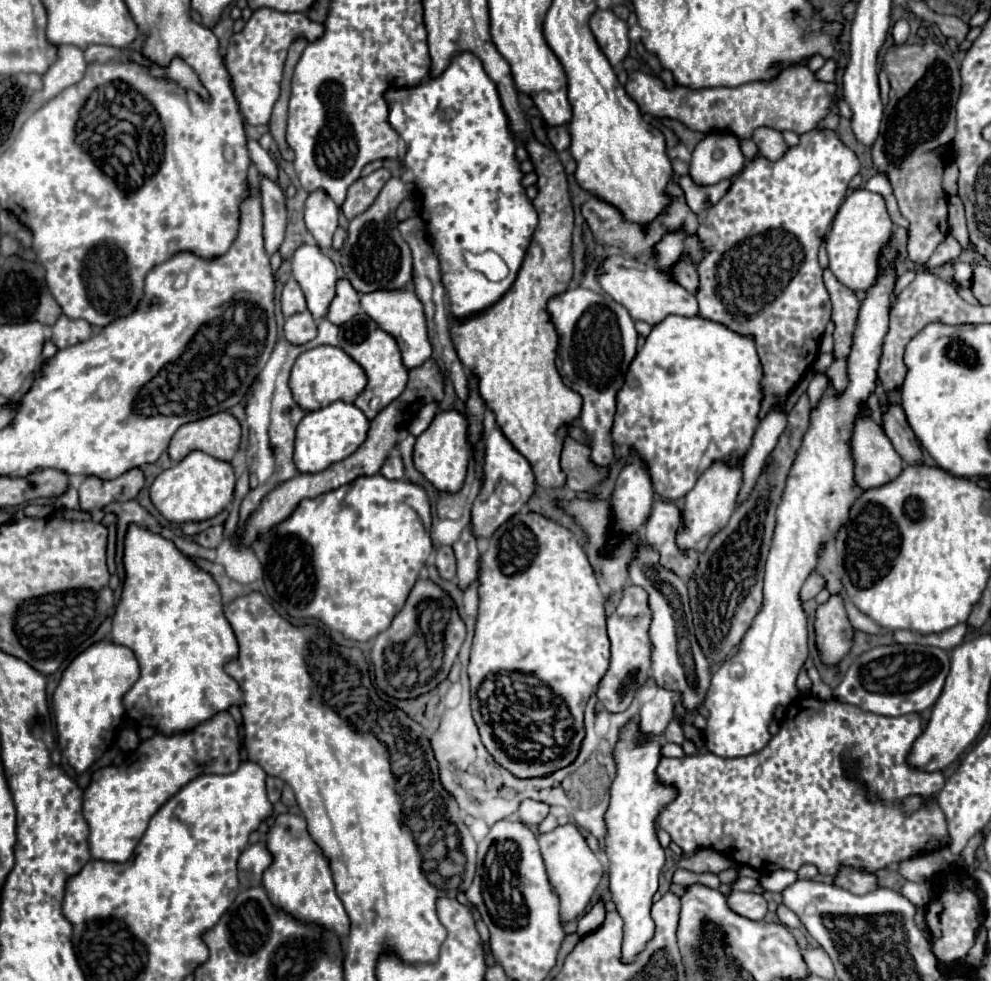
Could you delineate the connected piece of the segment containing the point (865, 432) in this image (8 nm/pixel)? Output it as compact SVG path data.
M860 417L852 435L856 483L860 489L882 487L902 473L902 457L872 417Z

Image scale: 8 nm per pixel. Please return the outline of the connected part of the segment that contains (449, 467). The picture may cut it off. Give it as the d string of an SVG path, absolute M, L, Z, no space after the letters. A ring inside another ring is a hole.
M440 411L430 427L416 439L414 445L414 467L422 473L438 493L458 493L462 489L466 467L470 461L468 447L468 421L458 411Z

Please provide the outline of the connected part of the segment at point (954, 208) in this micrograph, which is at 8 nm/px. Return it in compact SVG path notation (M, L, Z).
M958 195L950 197L950 207L948 207L948 223L950 223L950 235L964 247L972 247L966 231L966 219L964 219L964 207Z

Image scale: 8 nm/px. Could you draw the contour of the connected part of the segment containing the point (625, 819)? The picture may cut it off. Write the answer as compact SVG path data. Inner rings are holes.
M632 717L620 731L618 743L614 747L614 761L616 761L616 779L610 787L610 805L604 815L606 823L606 855L610 859L608 867L608 889L612 893L612 901L616 905L618 915L624 921L624 943L622 943L622 963L632 963L638 957L638 951L646 947L646 943L654 937L654 921L650 917L652 897L658 891L658 879L662 873L662 867L666 863L666 853L658 841L658 823L656 817L678 797L678 789L674 785L660 783L656 777L656 767L662 759L662 737L660 735L644 735L638 729L640 717ZM630 725L634 725L632 739L626 739L626 733L630 731Z

